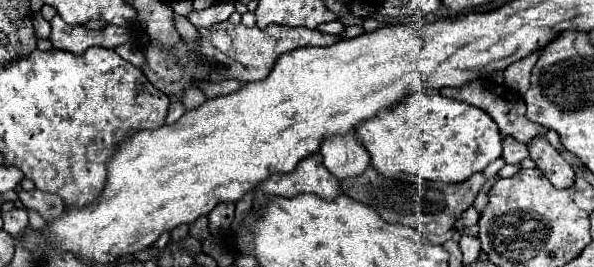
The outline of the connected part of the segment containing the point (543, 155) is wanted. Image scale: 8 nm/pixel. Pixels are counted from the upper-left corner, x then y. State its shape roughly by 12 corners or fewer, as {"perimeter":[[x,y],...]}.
{"perimeter":[[534,139],[530,157],[558,187],[574,185],[572,165],[548,143]]}

